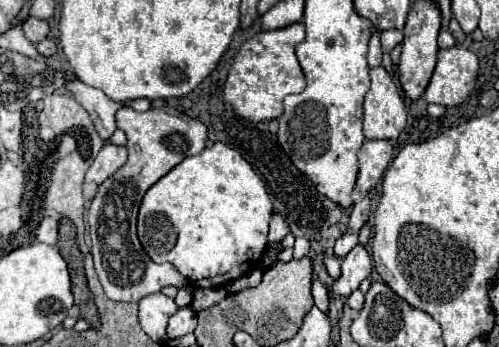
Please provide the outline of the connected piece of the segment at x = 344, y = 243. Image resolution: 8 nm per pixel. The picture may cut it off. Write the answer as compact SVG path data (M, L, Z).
M345 233L341 239L335 243L335 255L345 257L353 247L357 245L357 233Z

